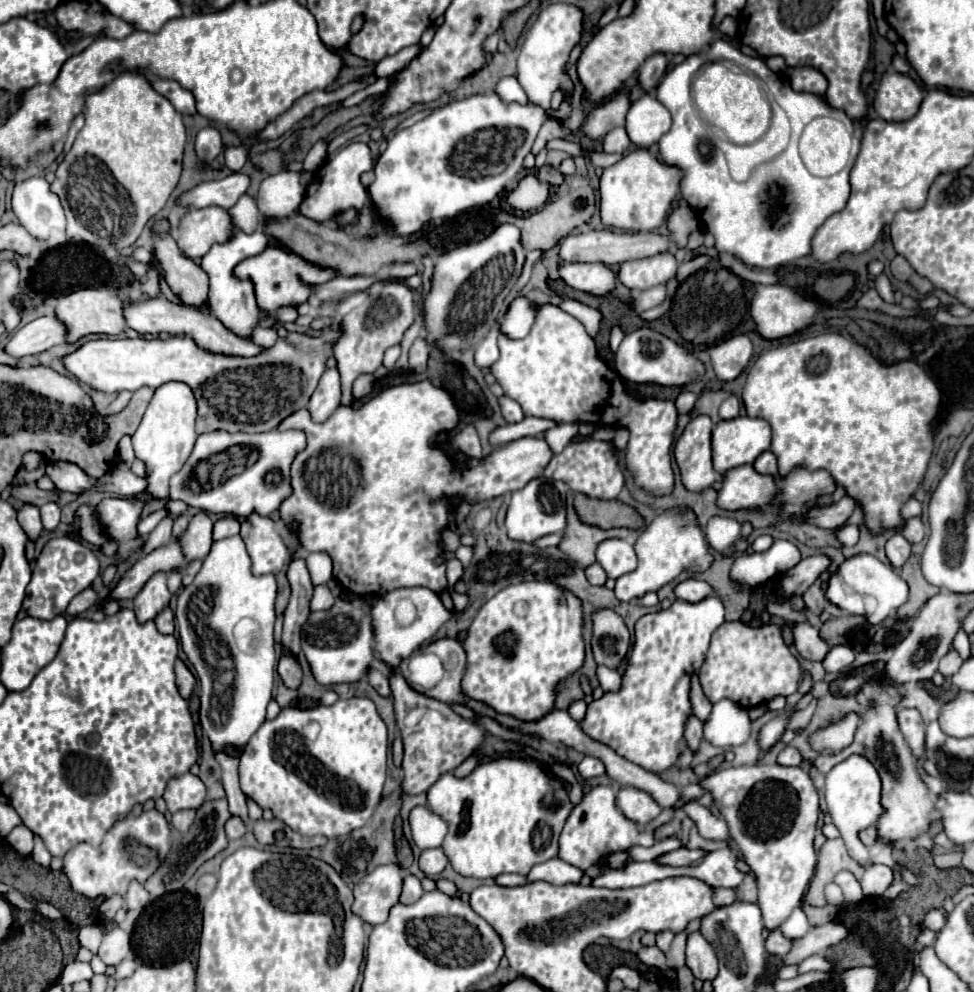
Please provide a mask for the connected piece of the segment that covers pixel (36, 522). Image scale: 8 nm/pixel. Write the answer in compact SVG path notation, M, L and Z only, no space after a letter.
M32 503L22 505L18 509L18 523L30 539L38 539L38 535L42 531L42 523L40 523L40 511L36 505L32 505Z

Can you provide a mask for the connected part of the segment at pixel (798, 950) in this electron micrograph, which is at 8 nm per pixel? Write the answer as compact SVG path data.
M826 923L822 927L812 927L804 937L792 939L790 951L782 957L782 965L798 965L810 955L820 955L830 945L836 945L846 937L846 927L842 923Z

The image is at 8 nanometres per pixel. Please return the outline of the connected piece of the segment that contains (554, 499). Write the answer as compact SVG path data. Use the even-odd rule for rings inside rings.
M546 477L532 479L526 487L522 487L520 491L514 491L506 513L508 537L516 541L532 543L550 533L562 533L566 527L566 491L568 491L566 483L552 481Z

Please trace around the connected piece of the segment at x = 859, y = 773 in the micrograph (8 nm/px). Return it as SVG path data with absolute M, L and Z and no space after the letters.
M850 755L848 759L844 759L842 763L834 765L828 773L826 773L826 805L828 805L828 813L832 817L832 823L836 825L836 829L840 831L848 853L860 861L862 865L870 863L870 855L868 855L868 847L864 847L864 843L860 841L858 833L870 825L874 825L880 815L882 815L882 803L880 803L880 775L876 771L876 767L862 755Z

